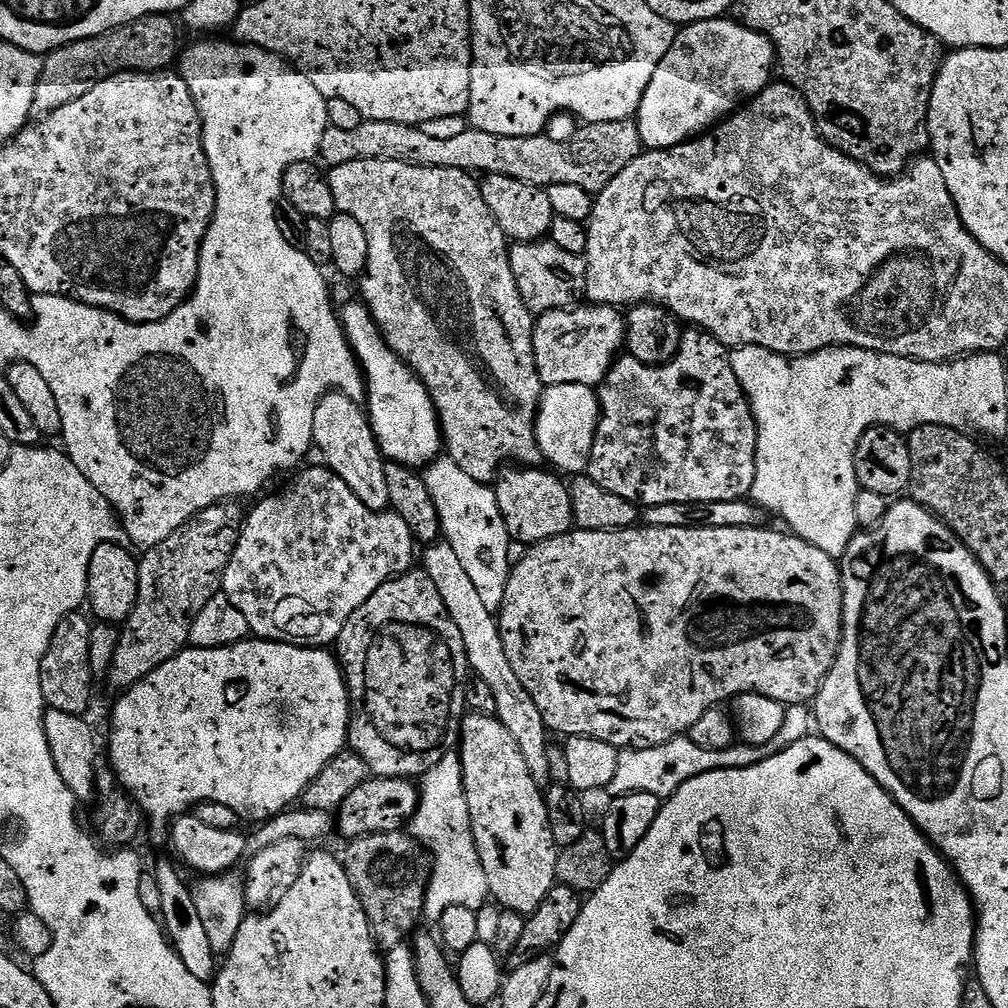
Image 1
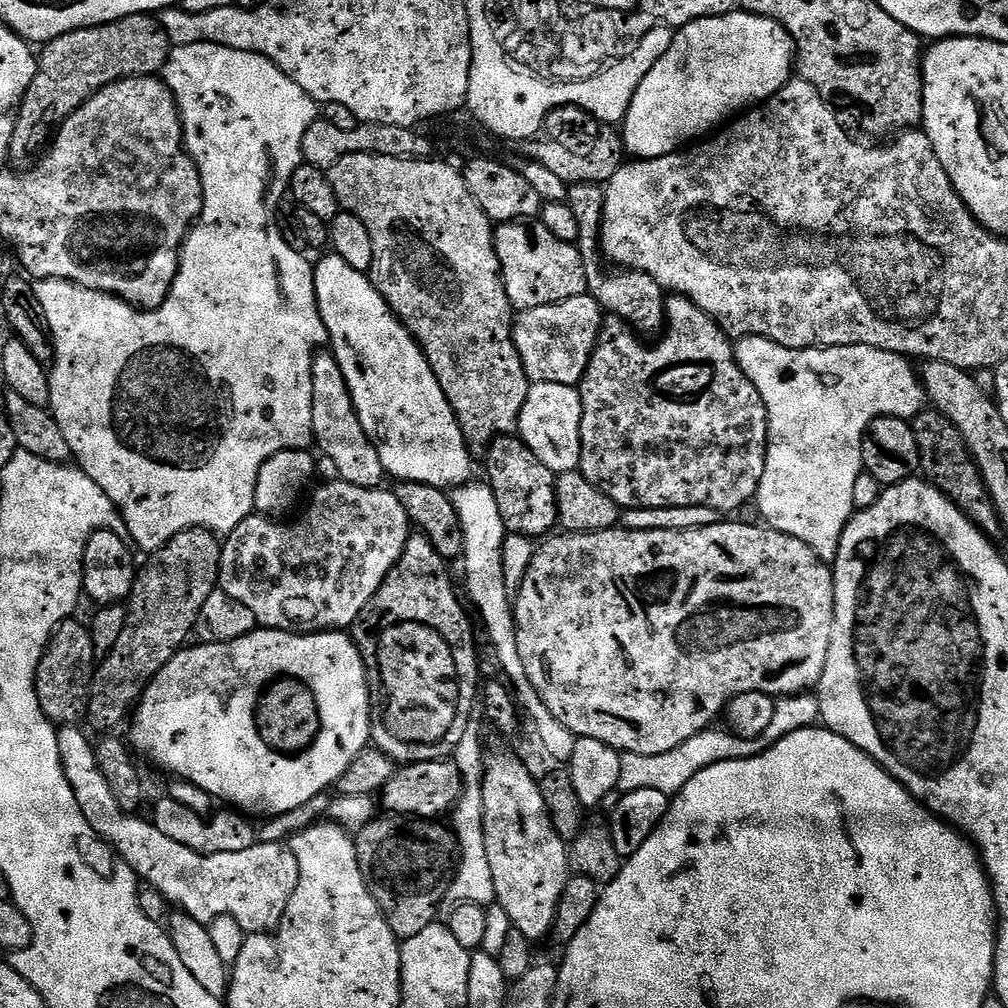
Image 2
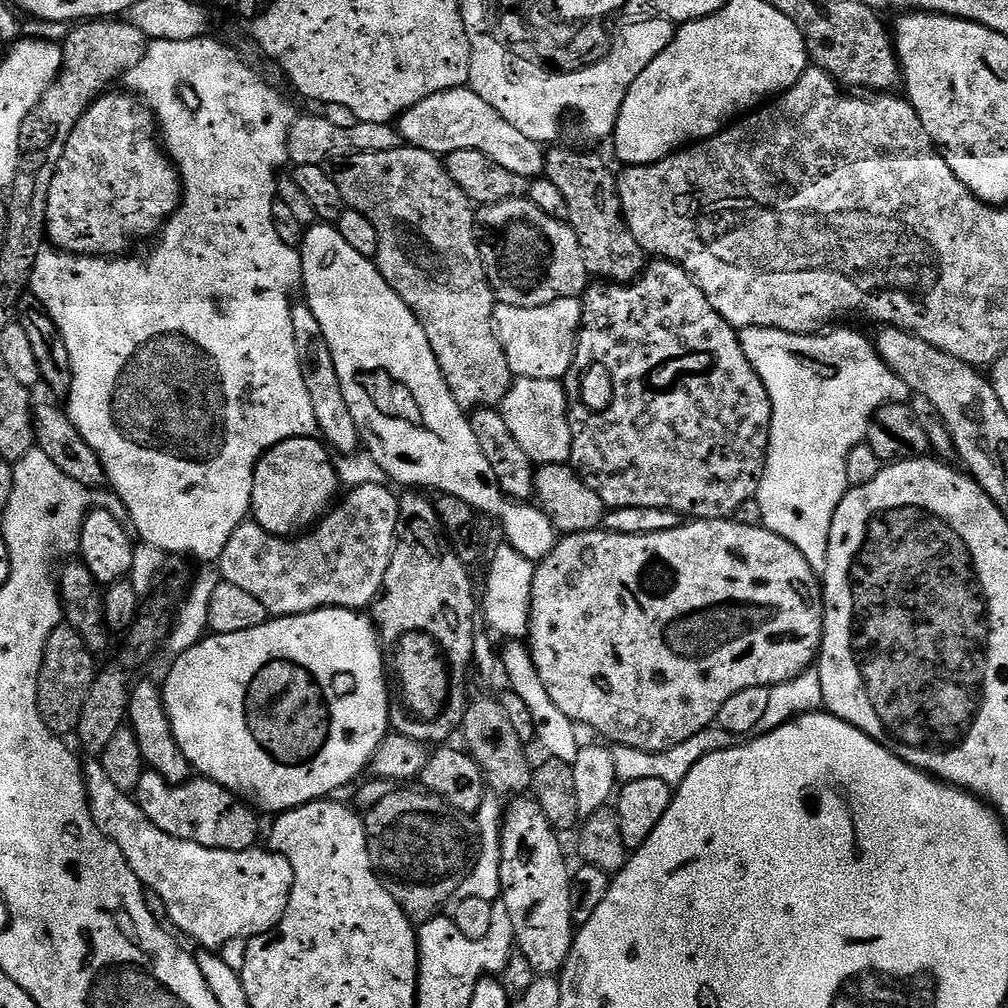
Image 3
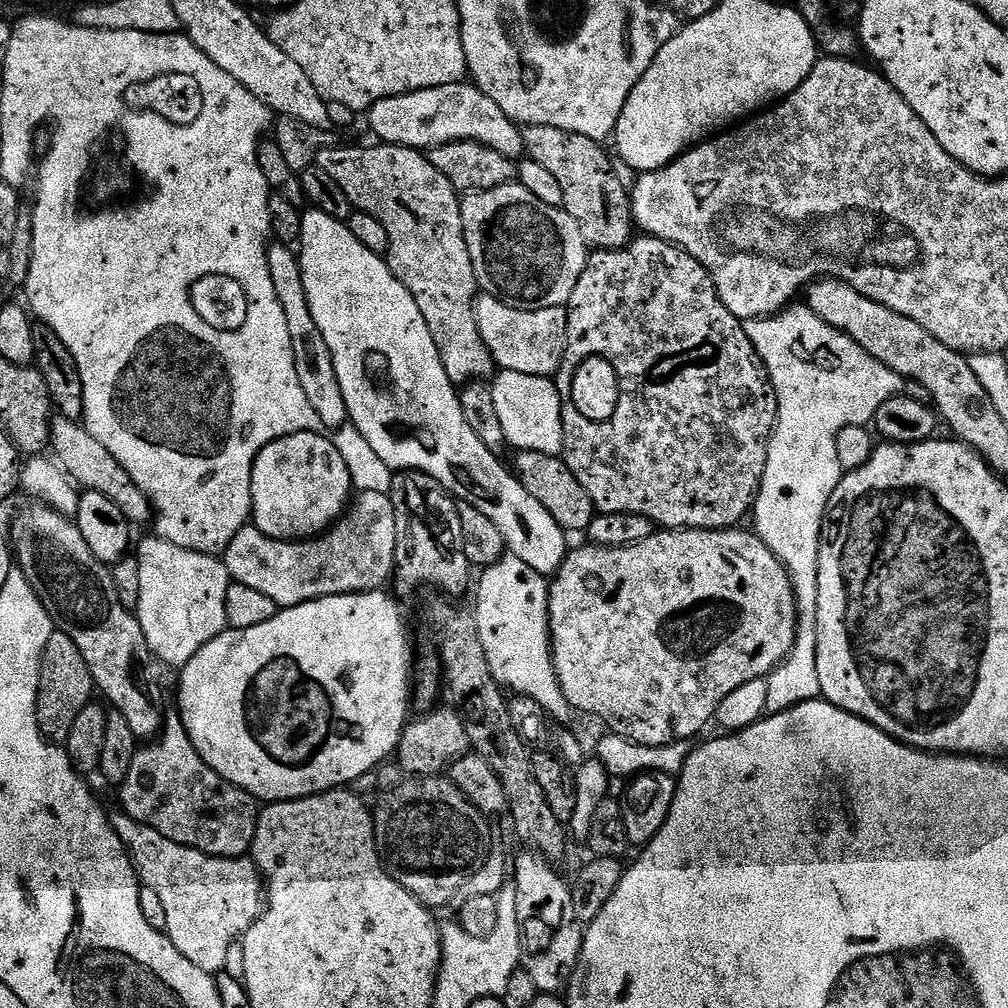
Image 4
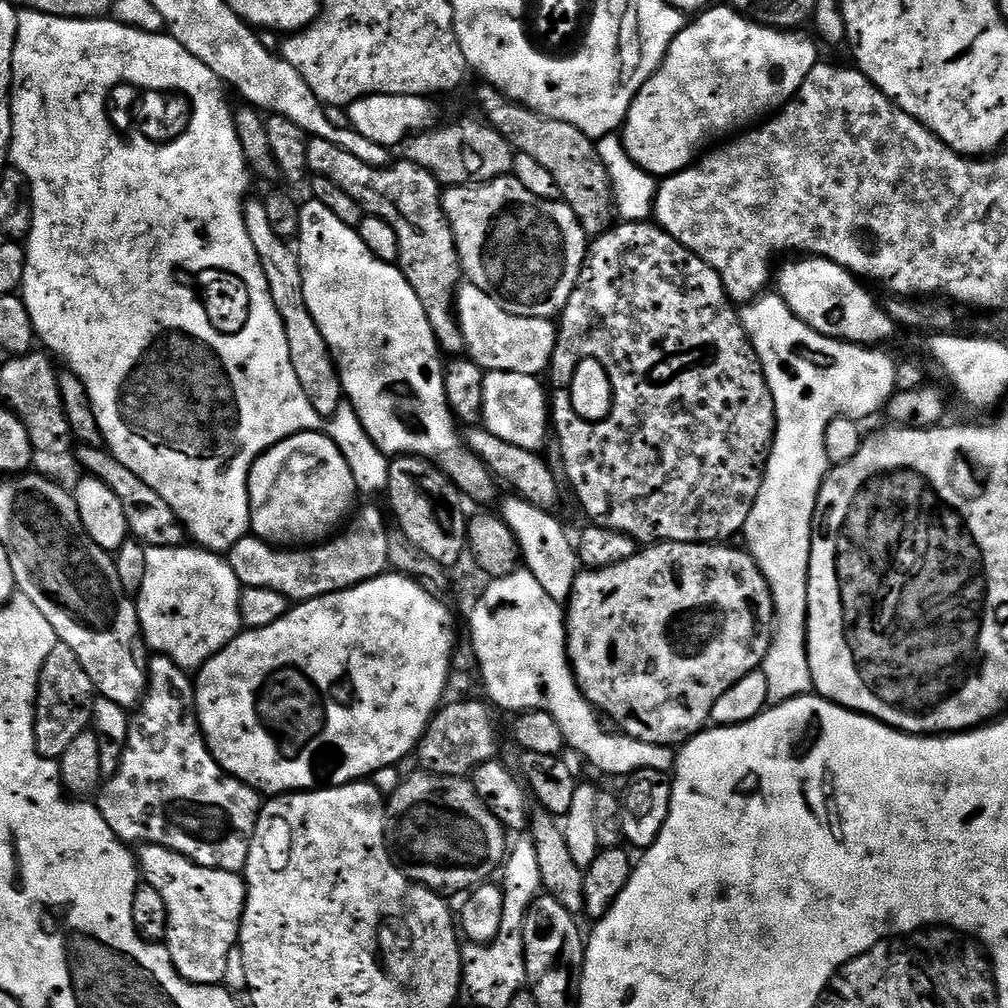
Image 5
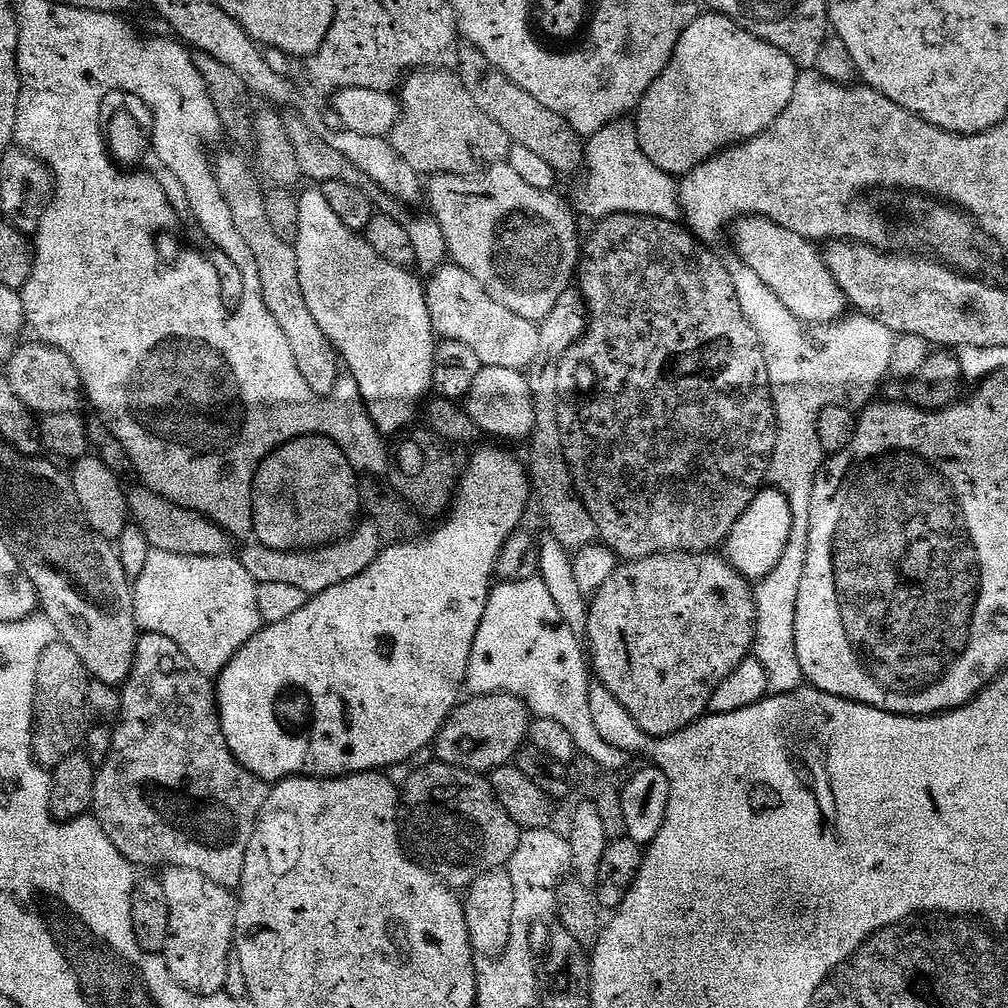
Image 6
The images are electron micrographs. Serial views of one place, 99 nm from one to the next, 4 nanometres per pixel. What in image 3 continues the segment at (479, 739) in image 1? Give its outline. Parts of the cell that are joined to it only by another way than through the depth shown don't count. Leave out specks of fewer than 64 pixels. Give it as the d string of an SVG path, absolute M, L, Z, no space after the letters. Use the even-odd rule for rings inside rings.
M516 798L511 801L512 805L507 805L504 814L504 825L500 831L502 838L502 886L500 887L500 894L502 897L503 911L510 914L510 924L514 926L514 934L516 935L515 947L522 955L530 962L530 966L534 966L537 977L542 976L556 976L557 973L563 969L564 964L568 960L568 955L572 949L572 942L574 939L574 925L572 923L572 906L574 903L574 880L570 875L570 868L568 872L568 864L564 861L564 848L560 845L561 837L558 835L555 828L550 826L550 822L546 818L546 814L542 814L539 804L532 798Z

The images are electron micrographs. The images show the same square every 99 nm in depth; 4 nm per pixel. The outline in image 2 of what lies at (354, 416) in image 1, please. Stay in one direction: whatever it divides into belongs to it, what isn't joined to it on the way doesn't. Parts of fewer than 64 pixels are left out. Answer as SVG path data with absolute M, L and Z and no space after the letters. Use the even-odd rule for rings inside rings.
M328 350L317 351L312 357L312 434L315 447L320 447L319 451L332 458L334 465L338 466L339 479L363 488L378 488L385 483L382 458L378 458L378 450L370 442L366 430L362 430L362 422L358 422L358 414L354 410L354 398L350 398L350 390L342 374L342 366L338 366L335 356Z

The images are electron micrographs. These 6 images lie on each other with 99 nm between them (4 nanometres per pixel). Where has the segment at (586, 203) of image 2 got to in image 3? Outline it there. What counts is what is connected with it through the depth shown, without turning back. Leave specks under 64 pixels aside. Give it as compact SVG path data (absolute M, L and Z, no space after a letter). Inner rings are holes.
M552 146L547 149L544 158L544 176L550 182L554 182L554 186L558 186L559 192L566 198L567 221L571 224L574 234L578 234L578 246L582 246L589 277L614 284L630 284L633 280L638 280L641 272L648 267L650 260L638 242L638 238L634 238L634 234L630 234L630 226L626 222L620 201L617 173L615 171L612 173L608 169L607 162L592 152L575 152L572 148L556 147L560 146Z

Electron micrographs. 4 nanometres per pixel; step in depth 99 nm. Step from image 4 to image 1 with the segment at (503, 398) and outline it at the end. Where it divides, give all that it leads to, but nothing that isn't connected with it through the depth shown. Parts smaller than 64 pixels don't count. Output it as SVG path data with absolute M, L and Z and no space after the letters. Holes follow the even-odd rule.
M559 384L553 388L545 387L540 397L540 408L536 411L536 441L540 447L541 457L549 460L557 473L584 474L588 471L588 455L592 452L596 427L600 421L600 398L596 388L587 388L581 384Z

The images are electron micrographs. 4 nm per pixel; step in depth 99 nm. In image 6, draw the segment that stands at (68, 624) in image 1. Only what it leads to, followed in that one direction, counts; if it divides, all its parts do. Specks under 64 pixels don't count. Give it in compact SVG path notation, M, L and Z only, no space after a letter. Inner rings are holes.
M57 642L46 646L38 658L36 666L36 693L32 703L32 759L40 765L41 768L49 770L58 766L62 758L70 758L77 755L79 744L83 745L86 740L86 709L88 706L88 695L86 686L89 682L88 671L84 668L82 658L70 650L62 642Z

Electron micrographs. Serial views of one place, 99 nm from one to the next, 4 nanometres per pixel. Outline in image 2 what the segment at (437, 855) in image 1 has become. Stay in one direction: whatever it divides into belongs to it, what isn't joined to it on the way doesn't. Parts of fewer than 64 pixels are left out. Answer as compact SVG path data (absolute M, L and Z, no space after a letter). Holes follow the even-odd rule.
M465 742L456 747L454 763L462 777L460 799L456 801L456 807L450 813L450 827L458 845L458 863L456 865L456 875L452 878L452 884L448 887L448 893L444 895L443 907L450 910L456 904L482 904L492 906L496 904L496 891L494 890L494 874L490 874L490 858L486 858L486 834L484 833L482 786L480 785L482 779L482 760L481 757L476 757L475 746L471 742Z

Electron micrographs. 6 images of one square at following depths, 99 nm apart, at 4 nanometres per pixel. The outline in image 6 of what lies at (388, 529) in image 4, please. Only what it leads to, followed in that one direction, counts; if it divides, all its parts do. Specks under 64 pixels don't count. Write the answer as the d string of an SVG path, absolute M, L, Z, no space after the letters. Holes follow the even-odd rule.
M370 522L357 523L351 534L334 540L331 544L298 552L283 552L270 546L262 546L259 542L251 543L238 552L238 559L252 580L257 584L283 582L284 585L294 586L297 590L306 590L310 598L330 590L330 586L342 586L342 582L362 574L362 570L370 567L382 551L380 532Z

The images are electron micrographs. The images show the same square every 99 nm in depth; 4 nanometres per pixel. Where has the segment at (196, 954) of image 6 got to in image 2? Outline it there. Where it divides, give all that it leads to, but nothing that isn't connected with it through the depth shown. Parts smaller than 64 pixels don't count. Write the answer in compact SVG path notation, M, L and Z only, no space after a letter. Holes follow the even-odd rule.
M64 726L57 731L58 754L62 758L62 766L70 786L74 790L74 798L78 798L78 806L90 822L92 829L128 863L137 877L144 884L154 886L168 900L169 905L179 911L190 914L205 926L212 924L219 916L232 916L240 923L245 934L267 934L280 927L286 914L286 906L290 906L290 898L294 898L294 890L298 890L298 858L294 858L291 847L284 844L264 844L258 842L250 846L250 850L238 850L226 854L210 854L203 856L201 852L190 850L190 846L182 846L182 842L174 842L174 838L166 838L162 830L158 830L151 819L140 814L129 814L122 810L114 790L110 790L110 782L102 774L96 757L96 744L88 741L88 736L80 726Z

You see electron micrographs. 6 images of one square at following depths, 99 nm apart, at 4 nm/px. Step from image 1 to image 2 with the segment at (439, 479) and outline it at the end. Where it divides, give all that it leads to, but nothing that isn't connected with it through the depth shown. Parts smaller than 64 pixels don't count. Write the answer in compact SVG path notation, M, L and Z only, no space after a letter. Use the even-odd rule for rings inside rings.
M469 482L467 484L461 484L459 486L453 487L451 489L450 495L452 497L452 505L456 510L458 510L458 516L460 518L460 521L462 522L462 538L464 539L464 554L462 557L462 565L464 564L464 568L468 573L464 576L464 584L466 587L468 587L468 596L467 599L470 601L472 599L471 607L474 609L476 607L475 615L478 617L480 615L480 620L482 623L484 623L484 632L486 635L488 635L488 640L490 643L492 643L492 648L494 651L496 651L496 660L498 663L500 663L500 668L502 671L504 671L503 679L507 681L509 685L514 689L514 697L519 704L519 707L522 709L523 715L525 717L528 716L530 719L532 719L532 728L534 731L536 731L536 736L538 739L540 739L540 744L542 747L545 748L546 751L549 752L550 755L553 756L554 759L560 760L560 762L566 762L567 760L572 757L574 754L574 742L577 740L577 736L575 736L574 733L572 733L570 730L566 730L566 726L562 726L562 722L558 722L558 718L554 718L554 714L550 714L550 710L546 710L546 702L542 702L542 698L538 698L538 694L534 690L534 686L530 686L530 678L526 678L526 666L522 666L522 657L518 655L518 638L516 637L516 620L512 616L512 610L514 607L513 601L510 599L510 589L508 587L508 583L506 582L506 574L502 570L502 546L504 545L504 538L506 535L506 529L504 527L504 523L502 522L502 514L498 514L498 502L494 498L494 494L492 493L491 488L488 487L487 483L480 482L480 484L476 484L477 482Z

